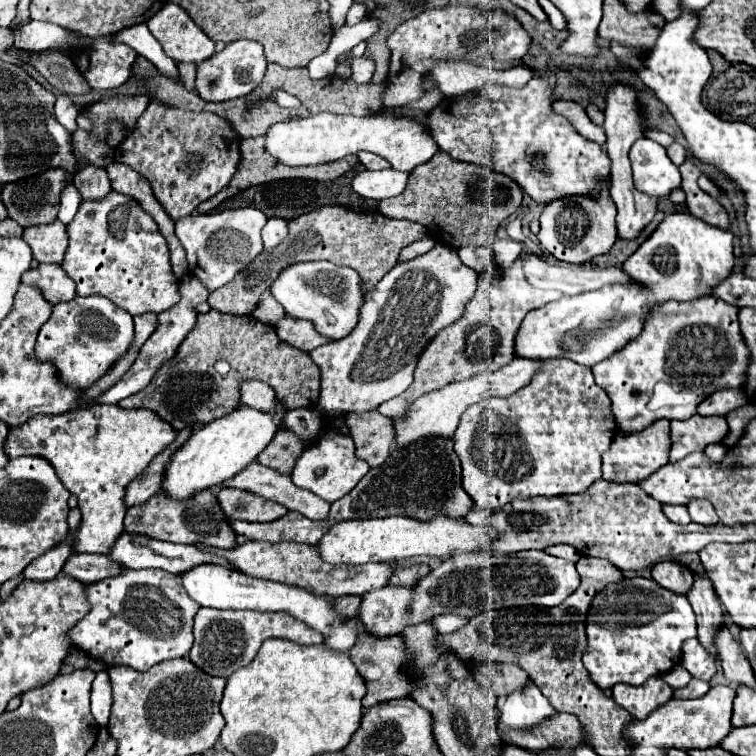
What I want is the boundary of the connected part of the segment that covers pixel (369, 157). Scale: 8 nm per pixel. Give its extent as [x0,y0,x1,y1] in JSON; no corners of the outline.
[357,151,391,169]

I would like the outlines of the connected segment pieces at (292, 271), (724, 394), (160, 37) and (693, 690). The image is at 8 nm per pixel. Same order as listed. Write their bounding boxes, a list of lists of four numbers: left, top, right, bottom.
[[269,261,363,339],[697,389,747,415],[147,3,215,63],[677,679,711,699]]

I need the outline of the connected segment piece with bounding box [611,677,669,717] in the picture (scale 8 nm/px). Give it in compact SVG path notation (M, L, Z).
M661 677L647 679L647 683L633 687L627 683L619 683L613 687L613 701L631 713L631 717L647 717L649 711L659 707L659 687L669 687Z

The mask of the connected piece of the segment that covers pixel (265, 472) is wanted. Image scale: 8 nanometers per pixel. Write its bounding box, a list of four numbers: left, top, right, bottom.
[225,461,330,523]

